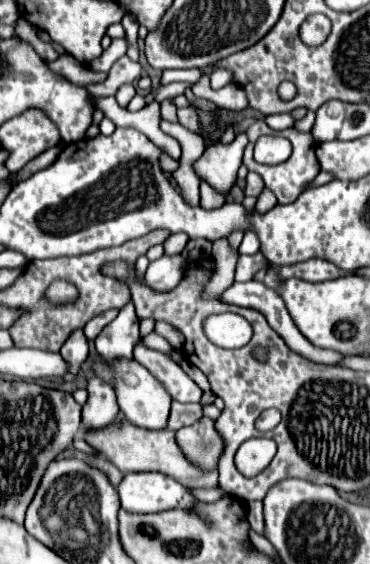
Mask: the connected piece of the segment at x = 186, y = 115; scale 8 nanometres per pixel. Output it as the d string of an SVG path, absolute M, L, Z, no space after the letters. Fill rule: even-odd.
M190 106L190 108L178 108L178 120L182 126L186 126L188 130L192 132L200 132L200 120L198 120L198 114L196 110Z

